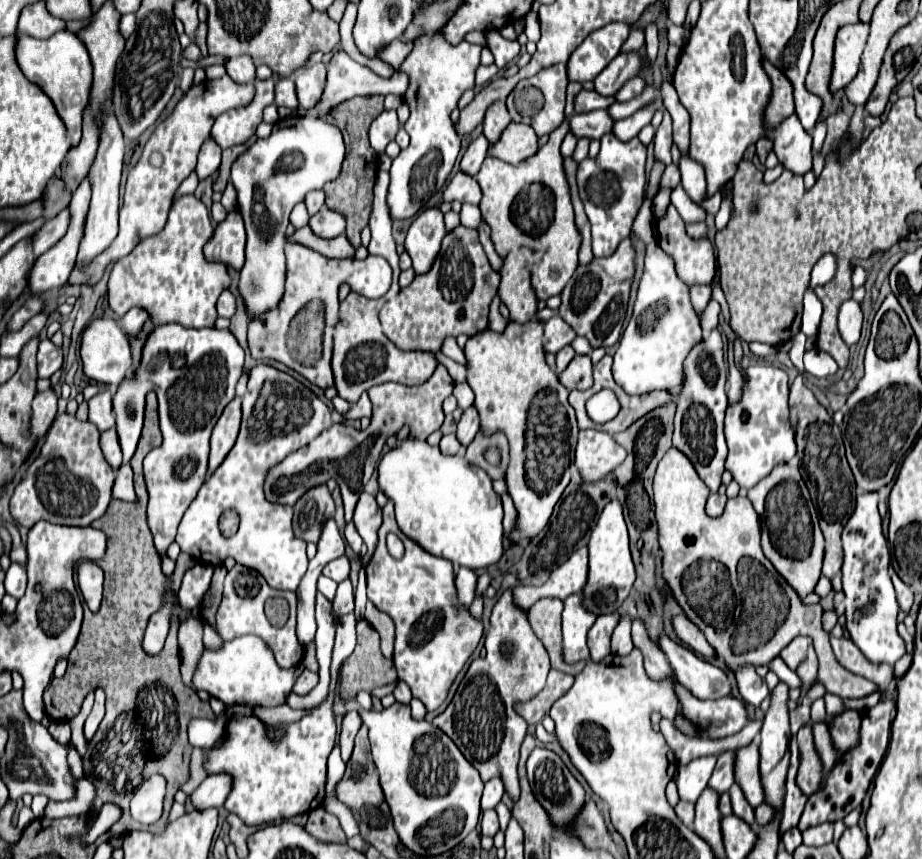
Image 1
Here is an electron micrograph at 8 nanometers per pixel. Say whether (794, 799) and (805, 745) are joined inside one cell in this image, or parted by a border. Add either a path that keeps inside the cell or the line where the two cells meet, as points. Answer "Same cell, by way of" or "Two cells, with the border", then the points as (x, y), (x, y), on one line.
Two cells, with the border (796, 736), (800, 752), (800, 766), (796, 781), (803, 794), (808, 796)

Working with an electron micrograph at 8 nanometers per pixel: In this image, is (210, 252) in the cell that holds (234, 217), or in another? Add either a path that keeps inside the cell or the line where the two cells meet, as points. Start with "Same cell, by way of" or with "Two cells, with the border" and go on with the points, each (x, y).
Same cell, by way of (210, 250)

